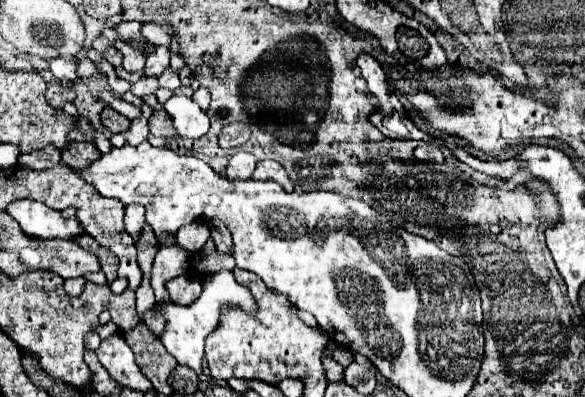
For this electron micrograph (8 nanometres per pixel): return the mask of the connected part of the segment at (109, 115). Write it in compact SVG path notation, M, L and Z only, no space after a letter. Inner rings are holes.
M104 107L104 111L100 113L100 121L106 129L110 129L112 133L124 133L130 127L130 119L126 119L124 115L116 113L110 107Z

